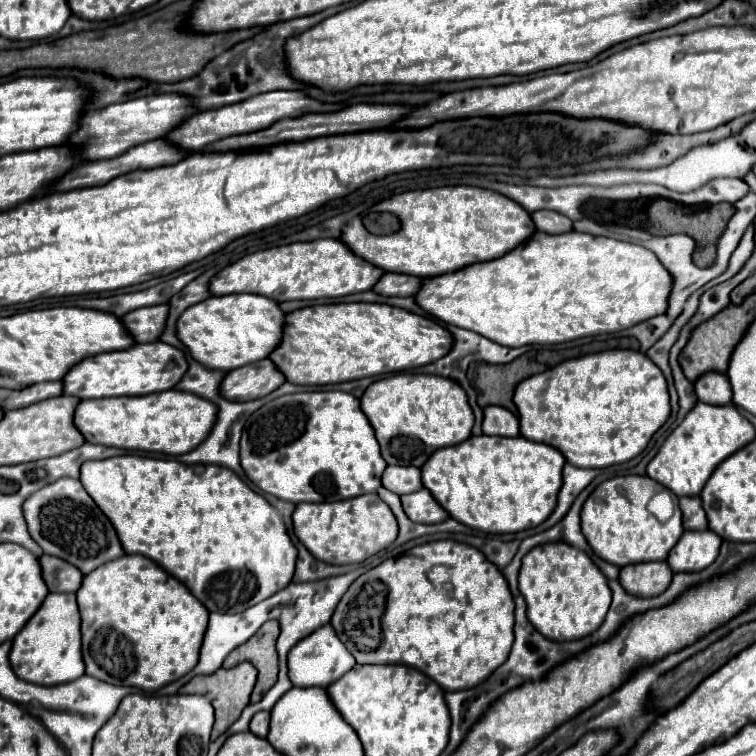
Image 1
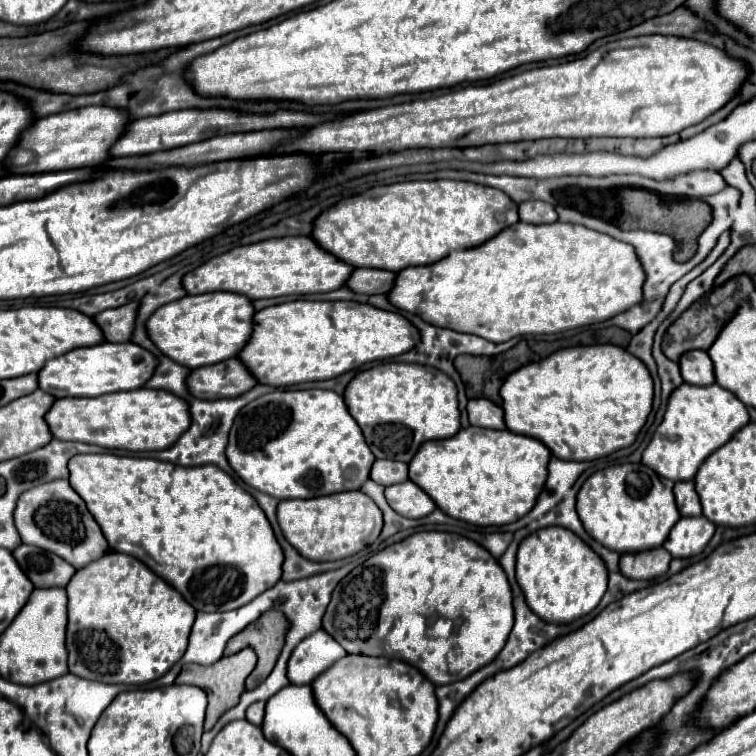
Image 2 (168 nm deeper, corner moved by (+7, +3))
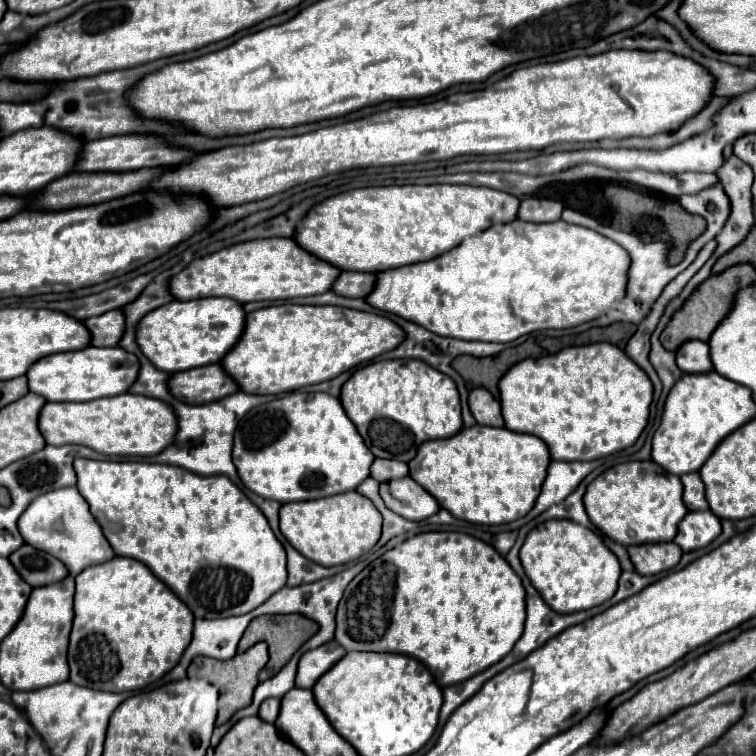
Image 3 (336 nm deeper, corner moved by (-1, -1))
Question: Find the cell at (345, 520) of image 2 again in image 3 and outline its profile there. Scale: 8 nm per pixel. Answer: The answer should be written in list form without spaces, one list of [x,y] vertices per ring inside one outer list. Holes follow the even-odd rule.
[[[346,491],[334,497],[282,505],[280,531],[288,539],[288,543],[294,545],[294,549],[298,549],[300,553],[306,553],[310,561],[332,567],[350,563],[376,545],[382,531],[382,515],[370,499],[356,491]]]

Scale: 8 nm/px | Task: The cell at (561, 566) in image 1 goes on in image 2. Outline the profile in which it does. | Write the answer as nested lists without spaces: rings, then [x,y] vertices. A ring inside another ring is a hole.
[[[546,527],[536,533],[530,533],[518,547],[516,555],[516,581],[520,589],[524,591],[528,607],[546,623],[564,625],[572,623],[584,615],[588,615],[602,599],[606,585],[608,585],[608,573],[604,567],[604,561],[574,533],[570,533],[564,527]]]

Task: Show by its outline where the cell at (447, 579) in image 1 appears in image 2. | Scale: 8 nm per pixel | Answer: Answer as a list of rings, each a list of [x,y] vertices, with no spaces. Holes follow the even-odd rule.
[[[422,531],[416,533],[400,543],[394,543],[382,551],[378,551],[376,555],[372,555],[370,559],[366,559],[362,565],[358,565],[354,571],[350,571],[340,583],[338,589],[334,589],[334,597],[326,609],[326,617],[324,617],[324,625],[322,625],[348,653],[354,655],[368,655],[368,657],[390,657],[390,659],[402,659],[410,665],[414,665],[416,669],[422,671],[422,675],[426,679],[430,679],[434,685],[448,685],[448,683],[456,683],[466,679],[468,675],[472,675],[474,671],[482,669],[484,665],[492,663],[494,657],[502,651],[510,629],[512,629],[512,591],[506,579],[504,569],[498,565],[496,559],[490,557],[490,553],[486,553],[486,549],[482,549],[482,545],[474,543],[472,539],[466,539],[462,535],[456,533],[442,533],[442,531]]]

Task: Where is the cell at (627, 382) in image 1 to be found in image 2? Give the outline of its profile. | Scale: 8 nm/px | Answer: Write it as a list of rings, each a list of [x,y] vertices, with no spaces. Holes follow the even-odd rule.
[[[586,345],[552,353],[540,363],[530,363],[510,373],[500,389],[504,421],[514,433],[534,437],[548,445],[554,457],[568,461],[594,461],[630,447],[644,427],[654,399],[654,381],[646,365],[618,345]]]

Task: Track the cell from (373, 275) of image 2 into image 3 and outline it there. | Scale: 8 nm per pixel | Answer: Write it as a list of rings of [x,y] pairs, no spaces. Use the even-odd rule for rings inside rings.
[[[340,271],[338,279],[334,281],[332,289],[336,295],[342,297],[366,297],[374,287],[372,273],[358,273],[358,271]]]

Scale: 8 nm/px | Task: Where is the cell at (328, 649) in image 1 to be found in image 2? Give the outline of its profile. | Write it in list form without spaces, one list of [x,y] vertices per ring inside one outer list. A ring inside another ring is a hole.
[[[318,629],[292,651],[288,659],[288,679],[294,685],[310,685],[342,657],[346,657],[346,651],[324,629]]]

